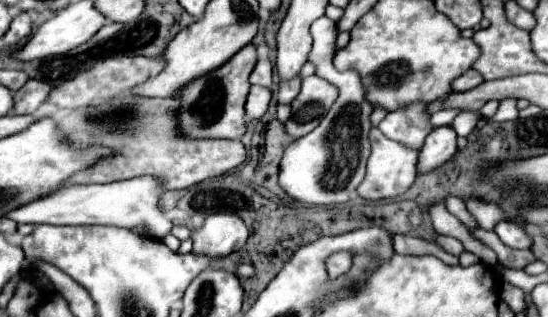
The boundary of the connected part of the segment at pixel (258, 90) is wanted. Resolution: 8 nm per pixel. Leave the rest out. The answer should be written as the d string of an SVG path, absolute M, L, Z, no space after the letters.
M253 85L249 95L247 95L247 103L245 103L245 113L249 117L251 123L257 123L265 111L268 110L269 103L272 97L272 91L259 85Z

